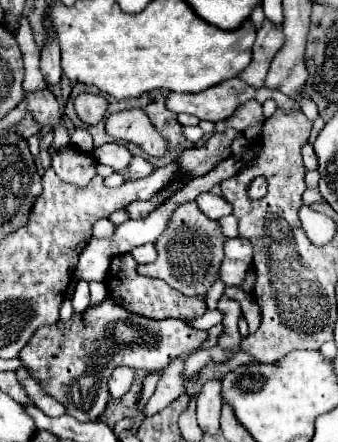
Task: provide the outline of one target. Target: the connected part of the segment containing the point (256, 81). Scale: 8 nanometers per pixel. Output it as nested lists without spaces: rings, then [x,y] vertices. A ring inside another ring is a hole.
[[[265,18],[265,22],[261,24],[261,30],[257,32],[257,40],[253,44],[253,62],[249,64],[249,70],[241,74],[241,80],[245,80],[249,86],[261,88],[265,74],[269,70],[269,64],[283,44],[285,44],[283,28],[275,26],[271,20]]]

